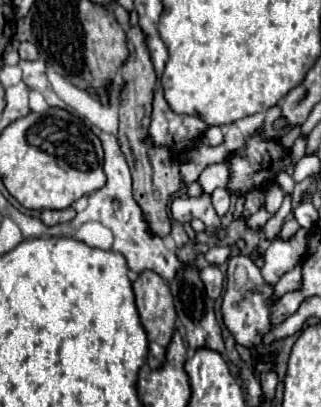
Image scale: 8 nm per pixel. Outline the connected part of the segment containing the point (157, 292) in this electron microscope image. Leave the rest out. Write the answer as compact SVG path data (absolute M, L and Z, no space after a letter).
M145 270L139 274L139 278L133 282L133 294L135 294L135 304L137 304L137 310L141 316L141 324L147 332L147 340L149 340L147 362L151 368L159 368L161 362L165 360L165 350L167 350L167 344L173 336L175 320L177 320L177 314L173 308L173 296L169 292L167 282L161 276L157 276L157 272L153 272L153 270Z

